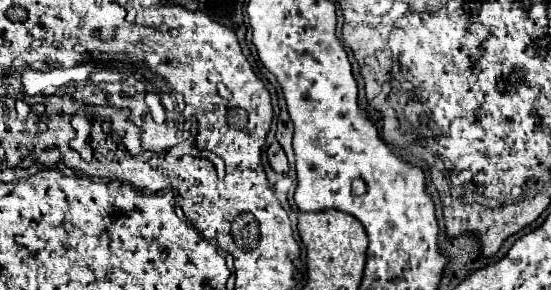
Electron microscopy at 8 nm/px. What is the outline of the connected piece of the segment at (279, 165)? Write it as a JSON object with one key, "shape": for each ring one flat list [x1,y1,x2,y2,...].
{"shape":[[272,142,266,154,268,154,268,162,270,162,274,172,280,172,280,174,288,172,288,158,286,158,286,154,278,142]]}

